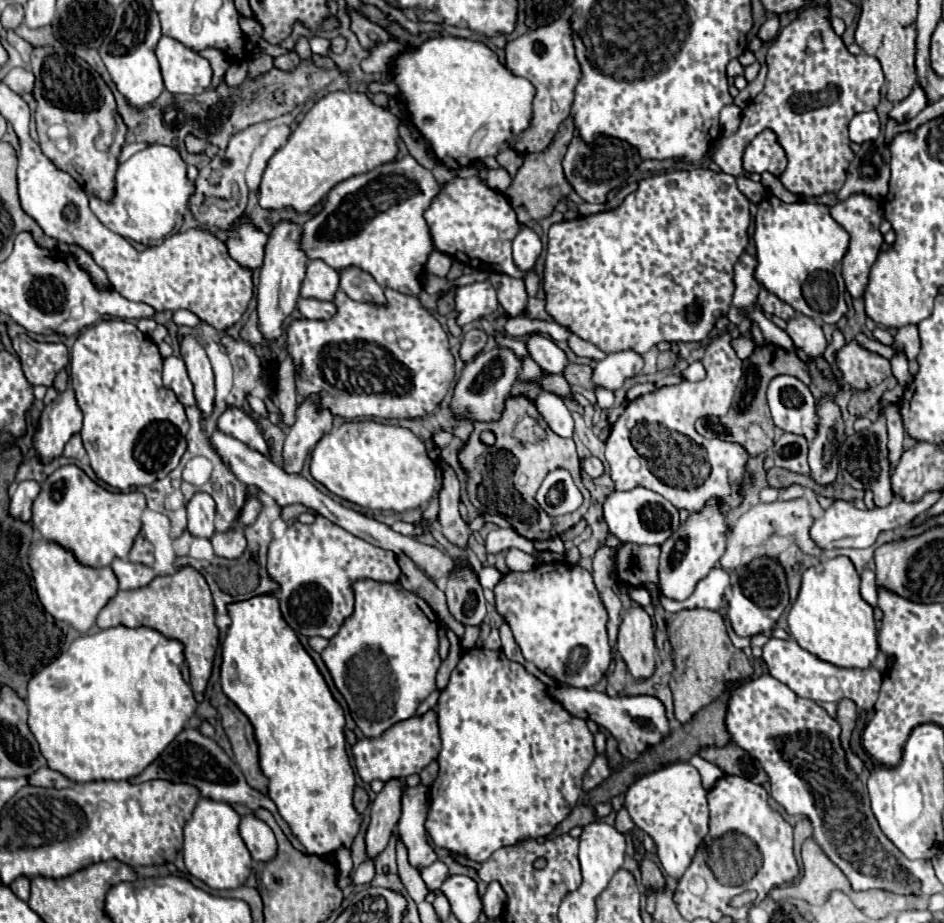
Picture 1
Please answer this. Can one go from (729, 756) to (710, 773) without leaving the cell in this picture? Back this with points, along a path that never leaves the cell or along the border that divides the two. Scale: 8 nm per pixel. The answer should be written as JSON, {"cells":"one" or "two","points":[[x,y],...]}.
{"cells":"two","points":[[699,755],[701,756],[701,758],[707,760],[707,762],[710,762],[711,764],[715,764],[715,766],[718,766],[724,772],[724,774]]}

